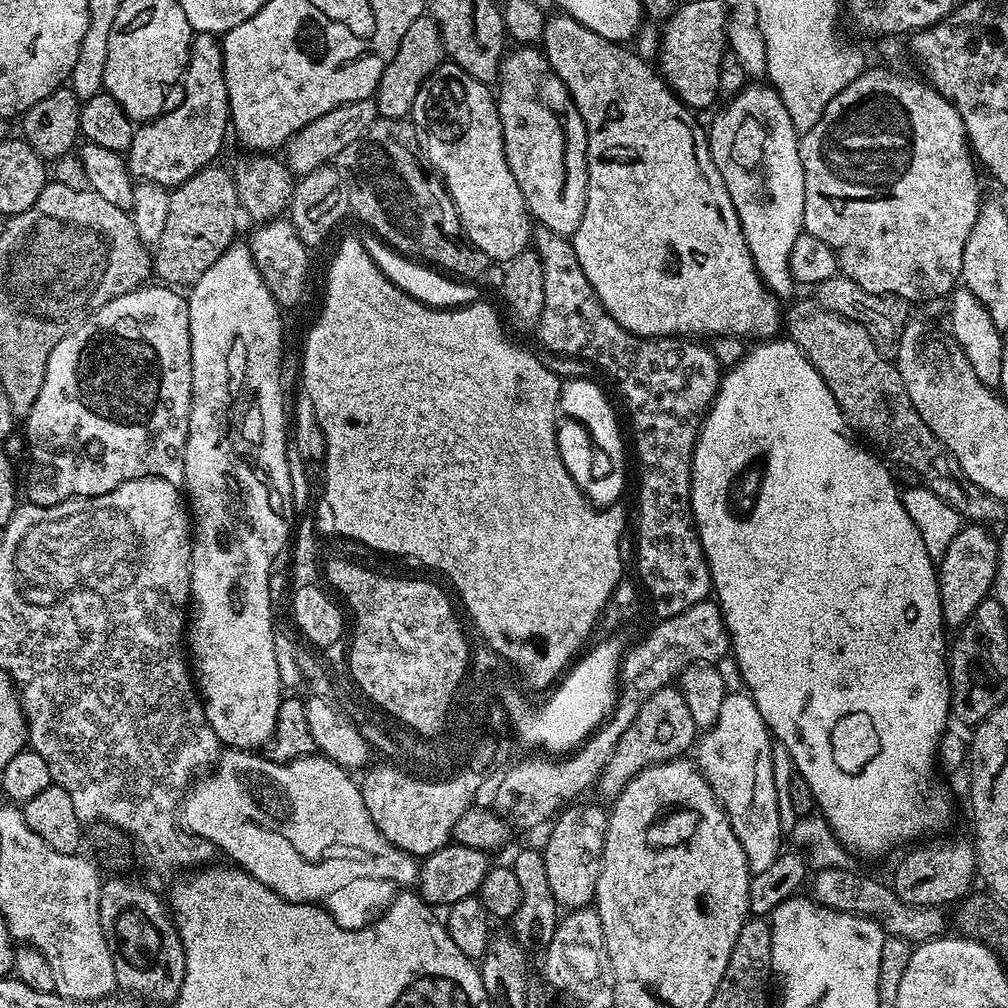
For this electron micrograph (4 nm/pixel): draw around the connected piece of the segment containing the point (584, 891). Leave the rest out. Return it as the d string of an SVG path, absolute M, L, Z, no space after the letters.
M569 803L555 817L552 833L542 844L546 882L550 882L550 894L554 894L557 905L564 910L586 908L595 901L600 862L604 858L604 829L608 826L608 812L596 804L580 803Z

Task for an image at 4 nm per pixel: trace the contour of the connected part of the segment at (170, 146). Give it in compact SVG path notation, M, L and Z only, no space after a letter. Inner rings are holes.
M198 32L192 37L192 50L188 53L188 67L184 70L182 85L184 97L180 104L167 109L151 122L144 122L132 133L132 147L127 153L128 170L133 177L144 182L162 184L172 190L177 184L184 184L201 168L209 167L224 144L224 135L230 132L230 113L228 110L227 75L224 70L224 49L221 41L213 33Z

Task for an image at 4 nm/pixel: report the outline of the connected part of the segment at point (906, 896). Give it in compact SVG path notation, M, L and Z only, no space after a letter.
M936 840L929 848L916 848L901 858L890 887L902 902L918 908L952 906L969 895L968 887L977 876L976 849L969 841Z

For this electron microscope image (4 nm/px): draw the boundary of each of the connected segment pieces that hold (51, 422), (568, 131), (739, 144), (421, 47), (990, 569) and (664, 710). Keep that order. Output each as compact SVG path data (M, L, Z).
M145 286L143 288L136 289L135 292L127 292L122 294L118 298L114 298L106 306L102 306L97 312L93 312L88 317L88 321L85 324L80 324L74 329L69 336L62 338L62 342L58 342L58 346L54 346L54 350L50 354L50 362L46 366L46 378L42 382L42 390L38 394L38 402L34 402L31 412L26 417L26 423L24 430L22 428L23 435L26 437L26 455L28 454L28 497L26 497L27 503L37 504L43 508L49 508L55 504L61 504L63 500L71 500L73 497L79 498L82 496L102 496L108 492L113 492L118 486L122 486L126 482L131 480L137 480L143 476L157 476L159 480L165 480L171 484L180 486L185 483L184 479L184 447L188 441L188 427L190 426L190 410L192 409L192 378L194 375L194 369L192 366L192 355L190 354L190 318L188 317L188 301L182 295L179 296L177 289L172 286L159 286L160 288L152 288L153 286Z
M516 46L500 61L496 109L502 122L504 157L524 195L529 213L539 227L571 238L582 222L588 197L588 131L572 101L572 95L548 65L548 57L536 46Z
M764 82L749 83L731 97L728 105L713 118L712 129L709 127L706 132L712 161L714 166L718 166L718 174L722 174L722 182L726 182L726 190L730 194L730 202L734 202L748 249L755 257L759 257L760 252L787 254L794 250L794 242L798 242L804 227L804 171L798 133L775 88L760 83Z
M431 15L417 16L410 22L410 30L402 34L396 46L396 53L388 57L386 70L380 72L380 79L374 88L374 101L379 115L385 120L402 120L411 113L414 98L426 82L426 78L439 64L445 63L446 53L440 26Z
M964 526L950 542L945 556L938 561L938 583L940 586L940 614L949 629L958 630L970 618L970 614L983 600L989 599L993 591L996 574L997 537L991 536L984 526Z
M676 686L659 688L638 710L638 714L630 726L618 738L610 760L606 762L598 779L598 789L608 802L615 801L620 791L635 778L639 772L653 768L655 764L664 764L667 760L675 760L685 755L684 751L691 749L698 739L698 729L694 716L686 706L683 694Z

